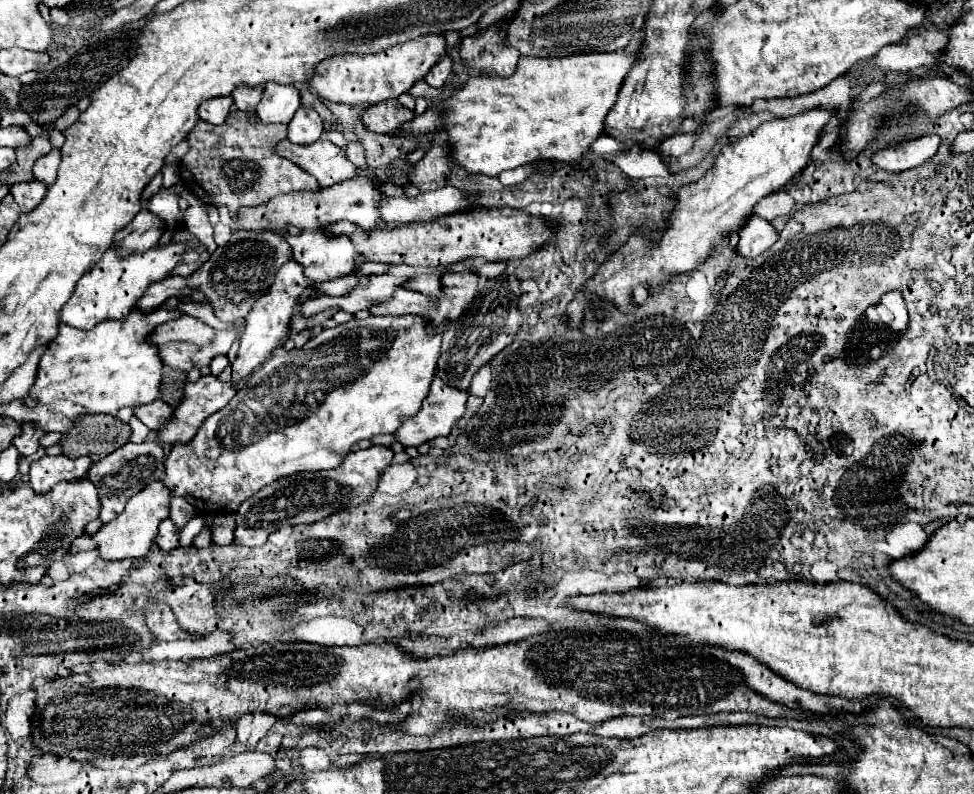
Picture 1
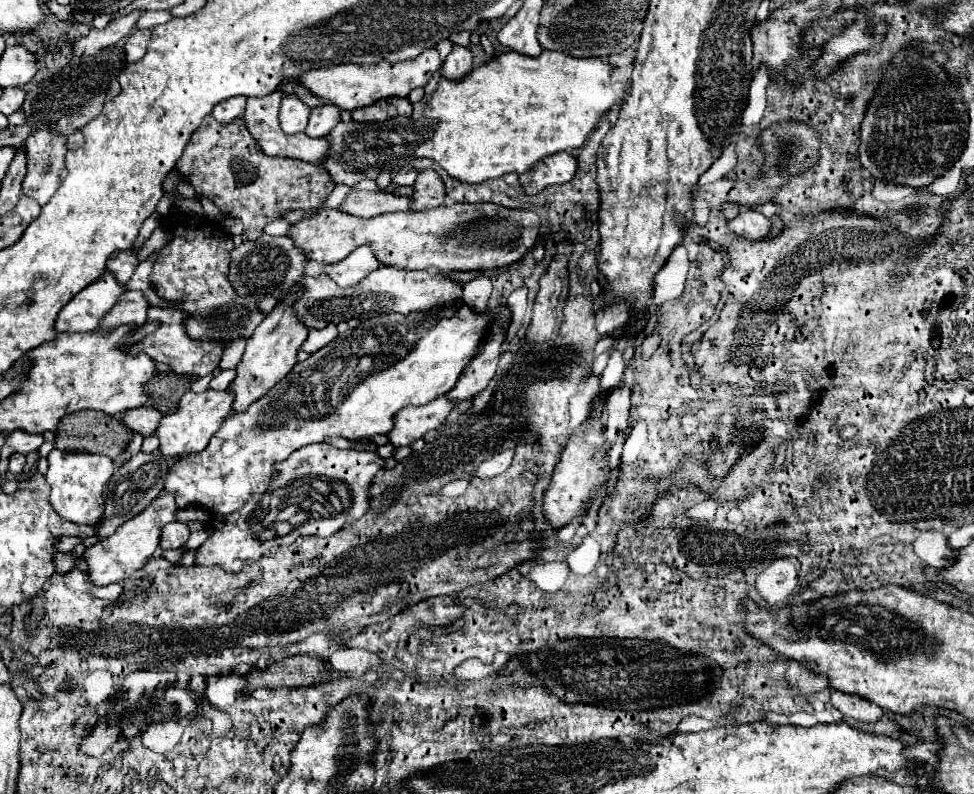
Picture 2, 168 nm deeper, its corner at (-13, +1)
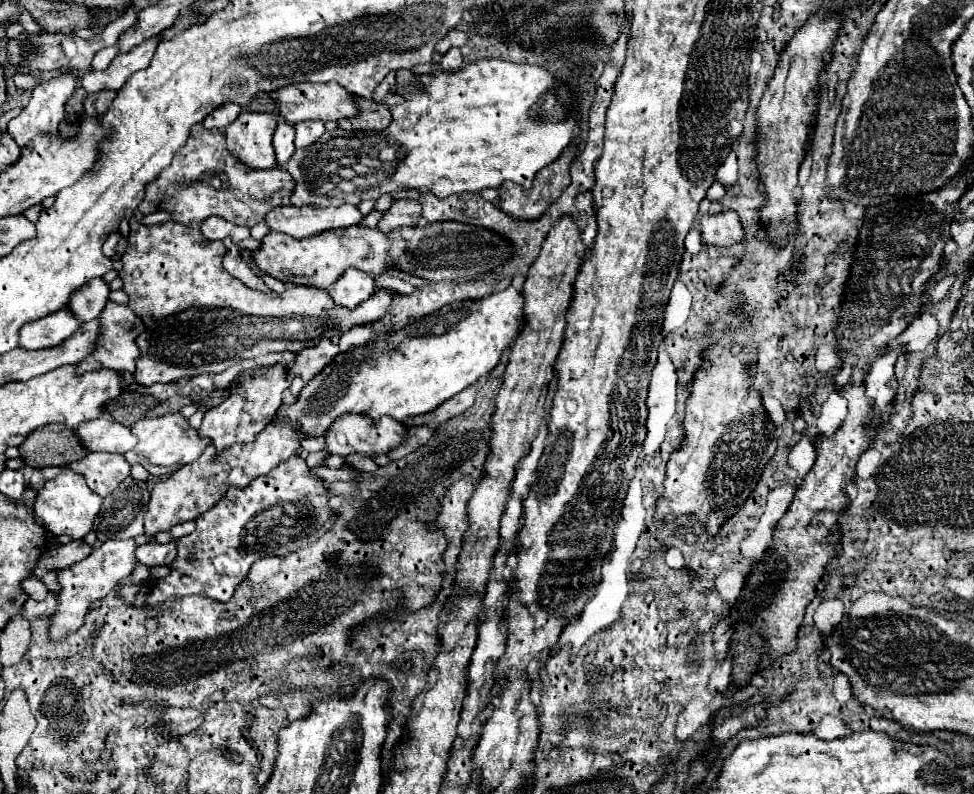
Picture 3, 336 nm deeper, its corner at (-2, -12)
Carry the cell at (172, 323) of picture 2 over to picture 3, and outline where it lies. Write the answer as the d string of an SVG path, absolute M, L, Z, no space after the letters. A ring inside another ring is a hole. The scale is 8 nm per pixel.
M108 302L104 312L100 314L98 322L100 322L100 338L96 338L96 348L94 352L76 364L76 372L86 372L86 370L98 370L98 368L112 368L112 370L128 370L132 372L134 370L134 358L140 356L140 350L134 342L134 338L140 334L142 330L142 324L140 320L132 320L132 310L129 307L122 304L116 304L116 302ZM134 322L134 330L130 330L130 327Z

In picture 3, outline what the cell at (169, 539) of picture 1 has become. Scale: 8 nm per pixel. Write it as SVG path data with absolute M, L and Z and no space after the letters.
M176 542L170 544L142 544L136 548L136 560L146 566L168 566L176 558Z

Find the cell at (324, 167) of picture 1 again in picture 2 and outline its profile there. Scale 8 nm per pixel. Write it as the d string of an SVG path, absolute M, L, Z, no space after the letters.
M273 91L267 97L259 97L259 99L247 99L247 109L245 109L245 123L251 135L255 135L257 143L261 145L263 151L267 151L267 155L275 155L275 157L293 157L293 159L301 159L301 161L311 161L311 163L323 163L323 159L327 157L327 137L323 139L311 139L307 135L287 135L283 133L283 129L279 127L279 119L277 119L277 111L279 111L279 103L281 103L283 93L281 91Z

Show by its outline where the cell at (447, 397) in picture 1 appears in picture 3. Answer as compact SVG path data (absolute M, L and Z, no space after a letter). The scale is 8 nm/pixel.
M352 414L352 416L340 416L340 420L334 420L332 428L328 428L324 438L326 438L324 452L328 452L328 454L338 454L338 456L348 456L354 452L360 452L364 456L386 454L390 448L396 448L398 444L402 444L406 440L406 426L400 424L398 420L392 420L390 416L382 416L382 420L372 424L372 420L368 420L368 416Z

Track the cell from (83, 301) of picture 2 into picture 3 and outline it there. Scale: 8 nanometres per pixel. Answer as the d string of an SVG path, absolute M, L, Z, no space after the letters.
M62 308L60 312L52 312L34 324L26 324L20 330L20 348L24 350L40 350L62 344L68 336L72 336L80 328L80 322Z

